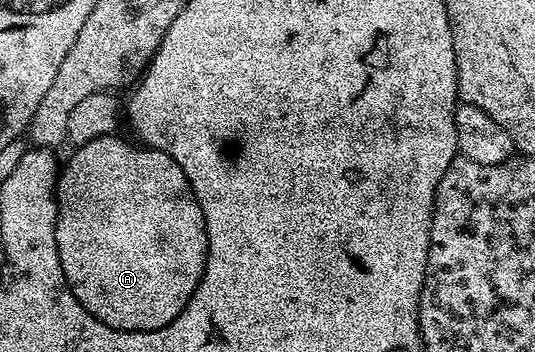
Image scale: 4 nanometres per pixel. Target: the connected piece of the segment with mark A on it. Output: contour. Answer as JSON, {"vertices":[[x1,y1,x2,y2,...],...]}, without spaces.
{"vertices":[[112,134,76,147,56,184,58,257,75,298,102,324,119,332,152,332,168,325,198,291,207,267,204,212,185,172,163,151,135,148]]}

